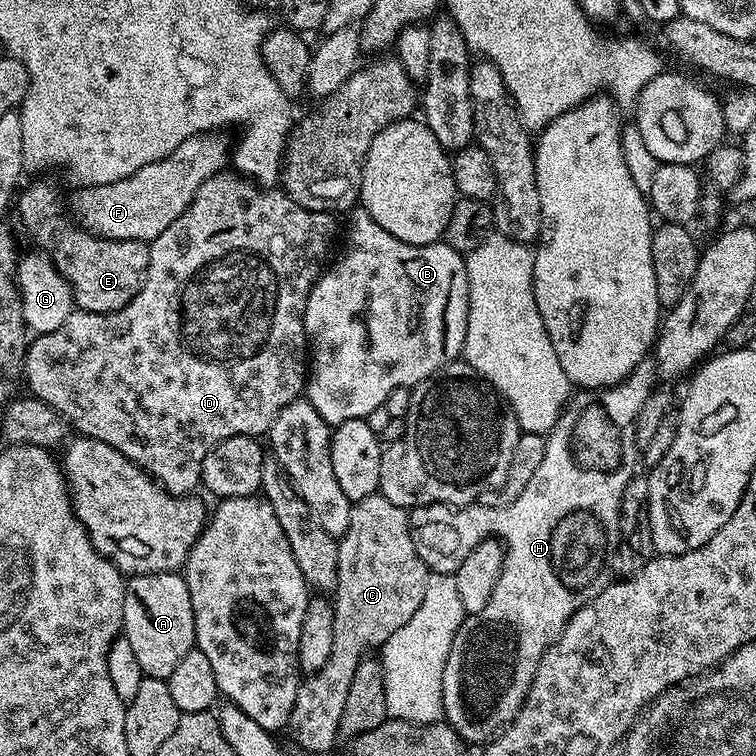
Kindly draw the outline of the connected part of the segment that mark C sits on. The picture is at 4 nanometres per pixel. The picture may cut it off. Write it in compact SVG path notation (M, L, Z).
M379 494L353 503L350 526L346 526L346 534L338 540L338 578L334 589L334 646L330 646L330 658L326 658L326 666L301 679L290 721L290 732L296 735L297 742L306 751L328 752L338 744L338 721L342 719L342 706L346 702L346 693L350 691L350 681L354 678L358 662L373 650L383 648L394 630L402 630L402 626L406 626L406 622L414 618L414 610L418 610L418 606L422 606L422 598L426 598L429 575L429 568L423 564L418 550L415 549L409 513L405 509L394 506L394 502Z

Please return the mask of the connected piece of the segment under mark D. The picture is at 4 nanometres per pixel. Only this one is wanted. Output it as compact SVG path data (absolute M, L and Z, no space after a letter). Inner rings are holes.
M239 174L228 175L212 176L202 182L190 206L186 206L186 210L182 210L182 214L178 214L178 218L174 218L174 222L170 222L170 226L166 226L166 230L162 230L162 234L151 241L144 285L126 307L119 308L117 312L72 311L66 322L58 326L58 330L39 333L27 345L22 365L22 375L28 379L27 391L33 397L63 416L79 435L106 442L106 446L114 446L118 454L137 464L172 496L186 496L201 487L202 462L206 454L214 450L214 446L218 446L218 442L226 442L226 438L235 436L263 437L271 428L274 418L278 418L282 406L301 399L306 388L306 298L329 259L328 247L331 246L332 235L336 232L336 224L332 221L335 220L333 213L315 212L294 202L283 191L272 192L276 190L261 186Z

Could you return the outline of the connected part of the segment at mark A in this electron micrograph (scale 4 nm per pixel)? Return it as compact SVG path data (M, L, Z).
M180 572L131 577L124 585L122 618L122 634L134 649L138 666L142 666L145 676L167 680L174 666L178 666L178 662L186 658L186 654L196 643L194 606L190 602L190 590Z

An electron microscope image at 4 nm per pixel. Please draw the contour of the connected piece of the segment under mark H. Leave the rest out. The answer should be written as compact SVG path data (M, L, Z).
M645 362L639 364L621 384L614 388L593 388L577 391L565 404L564 410L560 413L558 422L553 426L551 432L547 433L546 454L542 454L542 462L538 465L537 472L531 476L530 482L526 482L526 490L522 490L522 494L514 497L514 502L508 502L508 512L504 512L504 516L496 516L496 528L500 528L499 539L506 545L501 577L498 578L497 585L486 606L477 613L465 615L458 634L454 634L454 646L450 646L450 658L446 658L446 670L442 674L443 719L461 736L465 745L483 746L500 735L500 731L515 718L518 710L524 704L526 694L534 682L534 674L538 670L541 654L560 637L566 622L576 613L577 608L589 604L594 597L602 594L602 590L606 590L608 584L613 583L612 564L608 559L612 556L612 544L619 545L621 543L620 507L622 506L622 494L628 483L632 481L633 476L637 475L638 472L636 419L642 410L642 402L646 402L646 398L654 390L652 380L655 381L656 379L655 367L651 363Z

